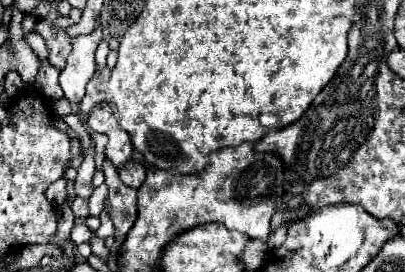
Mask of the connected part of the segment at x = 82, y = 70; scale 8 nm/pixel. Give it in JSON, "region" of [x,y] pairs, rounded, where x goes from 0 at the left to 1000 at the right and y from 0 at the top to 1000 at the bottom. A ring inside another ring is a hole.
{"region":[[[249,96],[235,125],[180,140],[180,184],[165,213],[165,243],[151,257],[146,309],[160,338],[160,360],[185,390],[210,353],[210,316],[235,272],[235,184],[254,147]]]}

